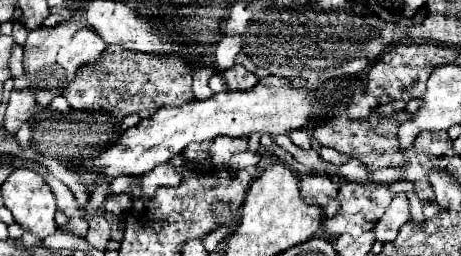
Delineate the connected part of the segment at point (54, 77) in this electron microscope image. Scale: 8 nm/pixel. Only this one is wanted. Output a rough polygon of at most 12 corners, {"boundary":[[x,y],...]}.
{"boundary":[[75,20],[27,34],[35,90],[65,88],[107,42]]}

